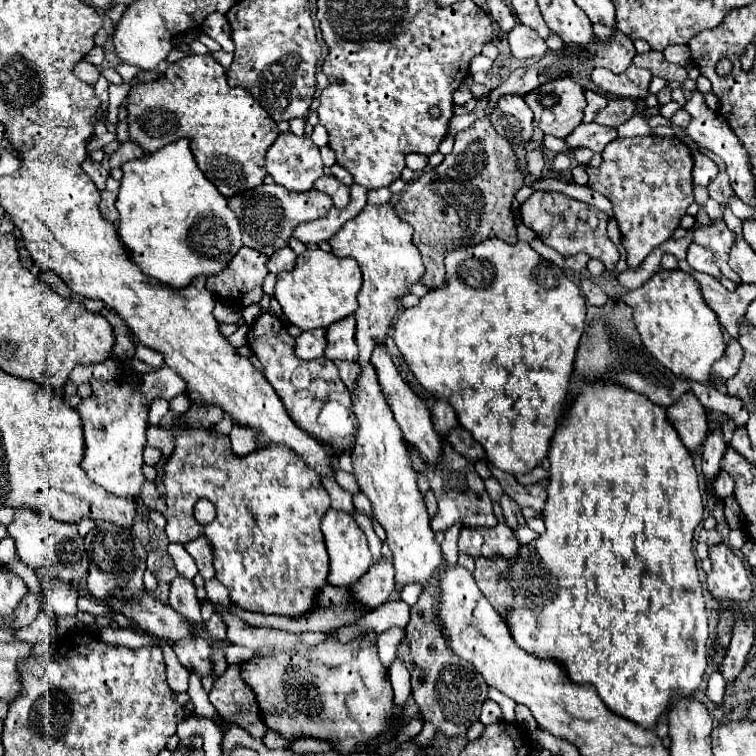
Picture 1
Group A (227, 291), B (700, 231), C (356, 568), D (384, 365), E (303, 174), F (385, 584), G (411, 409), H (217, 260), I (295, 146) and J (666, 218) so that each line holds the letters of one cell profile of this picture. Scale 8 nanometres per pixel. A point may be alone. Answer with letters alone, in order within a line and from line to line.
A
B
C
D G
E I
F
H
J

